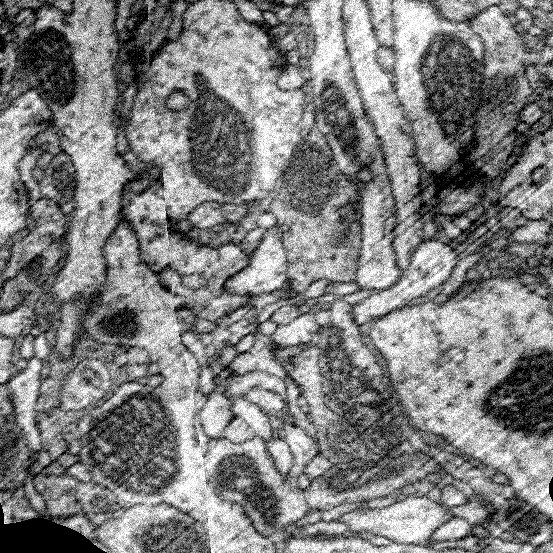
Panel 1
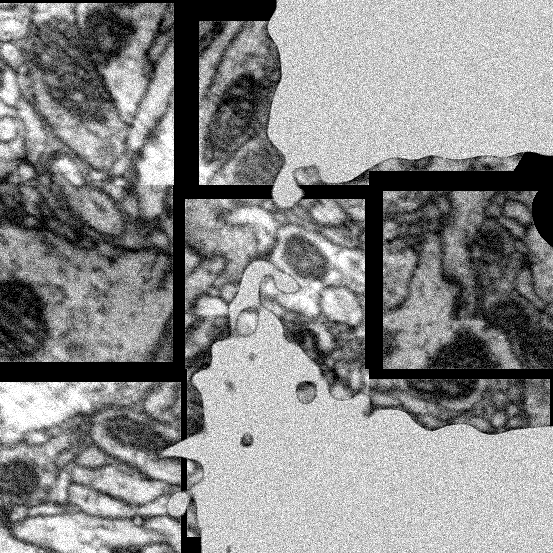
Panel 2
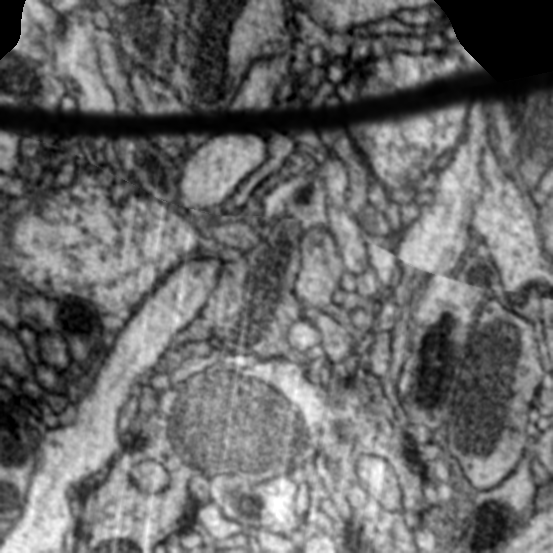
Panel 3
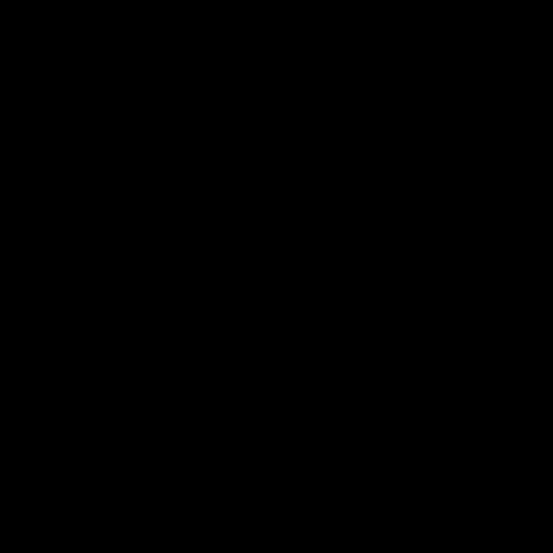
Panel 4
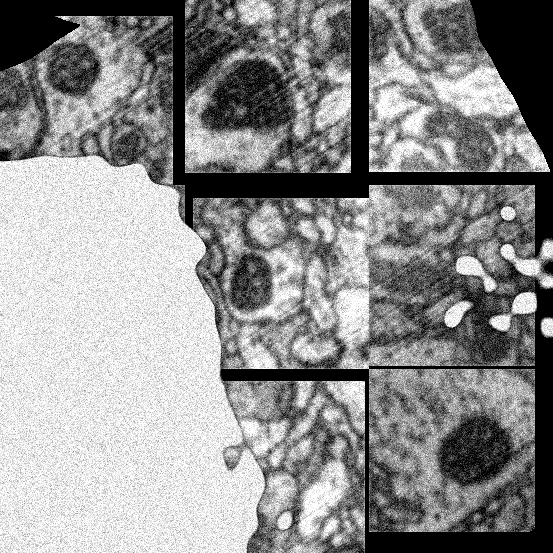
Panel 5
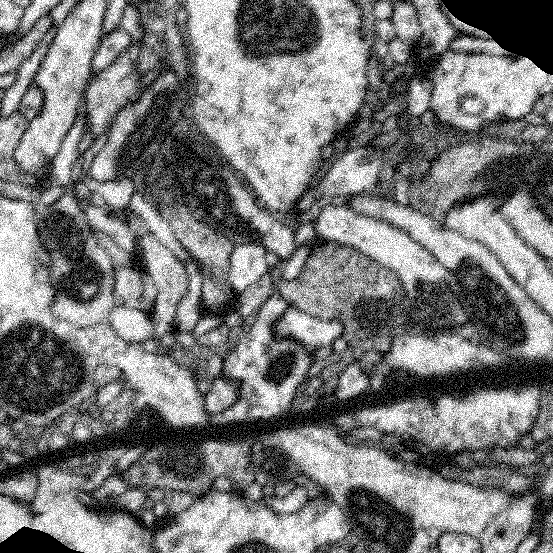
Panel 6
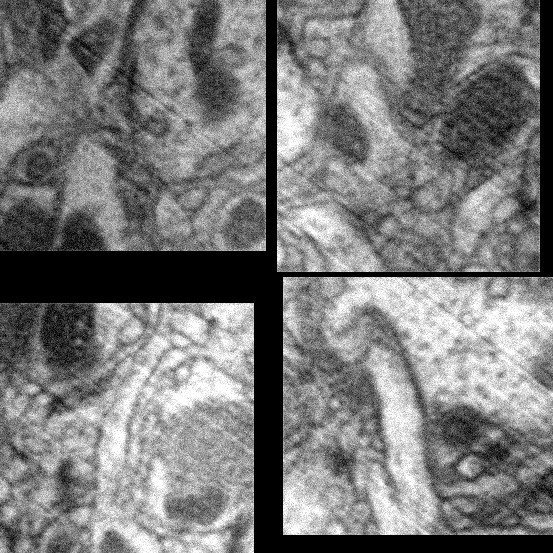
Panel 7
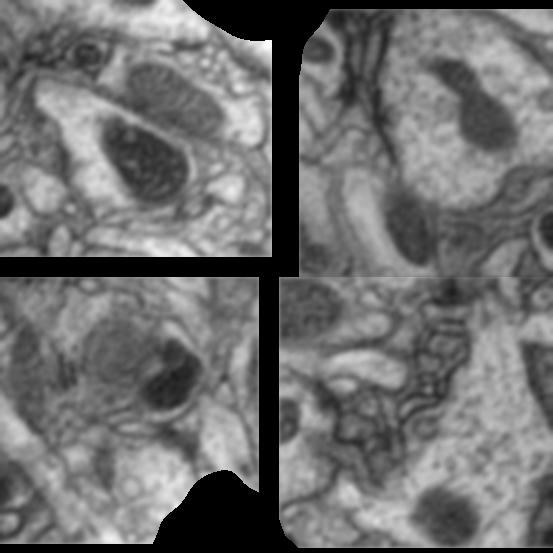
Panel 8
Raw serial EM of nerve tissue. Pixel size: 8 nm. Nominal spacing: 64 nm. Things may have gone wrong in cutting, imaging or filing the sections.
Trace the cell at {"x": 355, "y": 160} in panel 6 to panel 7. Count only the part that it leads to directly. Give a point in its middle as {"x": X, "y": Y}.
{"x": 474, "y": 217}

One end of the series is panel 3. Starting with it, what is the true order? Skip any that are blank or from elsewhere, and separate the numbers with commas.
3, 7, 8, 5, 2, 6, 1

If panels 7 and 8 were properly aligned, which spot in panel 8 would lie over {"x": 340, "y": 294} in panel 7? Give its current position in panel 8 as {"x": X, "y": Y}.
{"x": 538, "y": 315}

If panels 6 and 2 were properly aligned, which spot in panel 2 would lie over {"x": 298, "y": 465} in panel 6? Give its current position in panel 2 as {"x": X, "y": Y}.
{"x": 488, "y": 215}

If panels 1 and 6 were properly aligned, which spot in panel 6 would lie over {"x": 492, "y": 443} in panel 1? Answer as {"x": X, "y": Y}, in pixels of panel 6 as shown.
{"x": 210, "y": 40}

